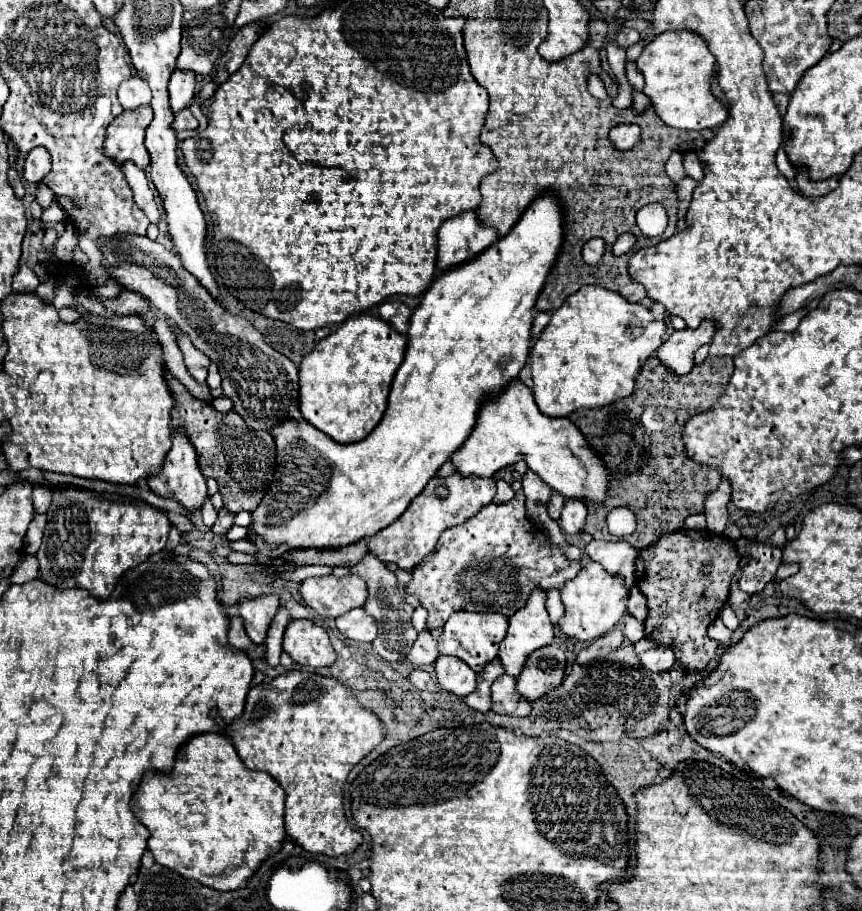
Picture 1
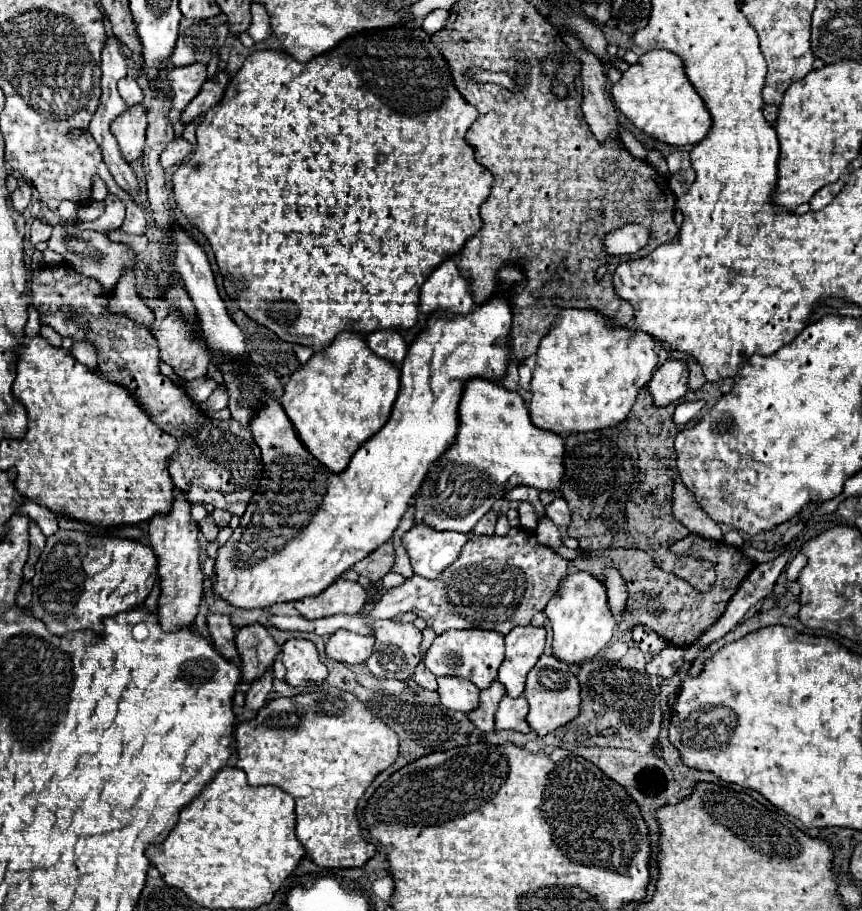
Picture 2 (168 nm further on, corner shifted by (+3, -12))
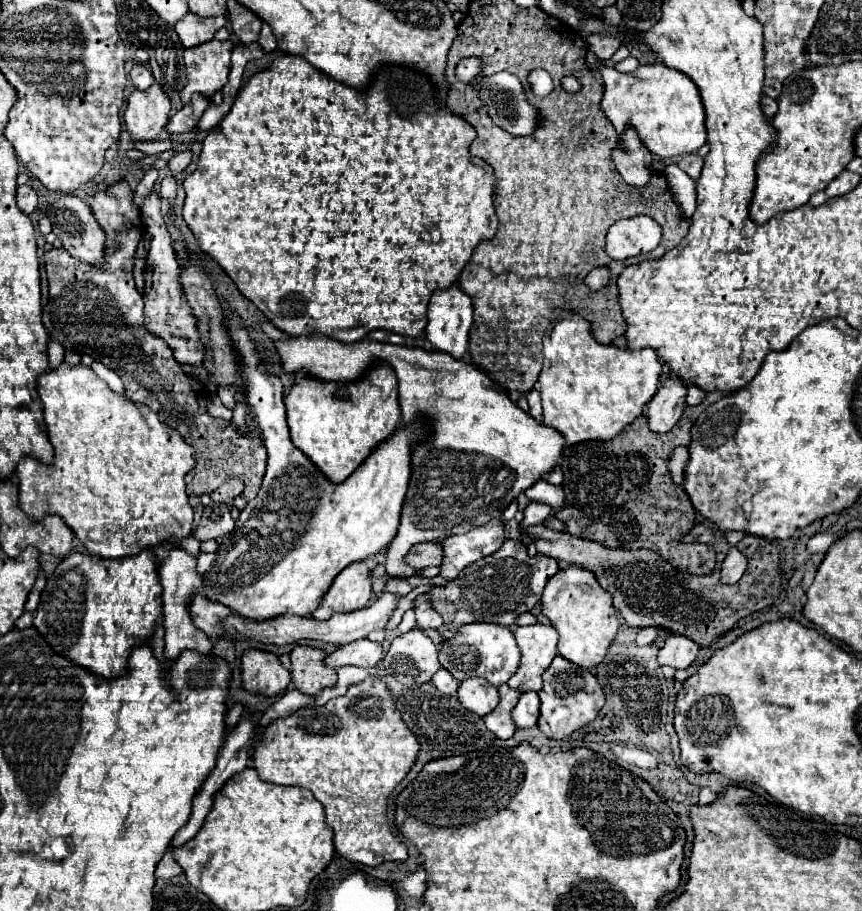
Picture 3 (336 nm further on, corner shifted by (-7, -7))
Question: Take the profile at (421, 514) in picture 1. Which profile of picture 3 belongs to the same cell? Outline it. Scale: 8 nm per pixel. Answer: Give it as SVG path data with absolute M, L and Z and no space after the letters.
M492 519L484 527L474 527L470 535L452 535L444 539L444 561L440 565L440 575L446 579L456 579L456 575L460 575L460 571L468 567L468 563L496 553L502 547L504 539L506 535L500 519Z

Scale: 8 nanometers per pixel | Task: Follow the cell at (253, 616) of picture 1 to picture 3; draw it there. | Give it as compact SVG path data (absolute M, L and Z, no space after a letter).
M250 649L242 657L242 687L250 693L276 697L290 685L290 671L282 667L276 655Z

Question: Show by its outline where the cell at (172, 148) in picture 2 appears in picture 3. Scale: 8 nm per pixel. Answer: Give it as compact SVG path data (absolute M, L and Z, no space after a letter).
M180 151L180 153L176 153L176 155L168 161L168 169L170 169L172 173L180 173L180 171L184 171L184 169L190 165L190 159L192 159L192 151Z

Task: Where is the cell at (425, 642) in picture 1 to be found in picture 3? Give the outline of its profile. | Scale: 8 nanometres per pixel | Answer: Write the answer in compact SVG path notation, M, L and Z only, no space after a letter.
M440 669L440 671L432 677L432 685L434 685L440 693L444 693L444 695L456 695L460 681L454 679L446 669Z

